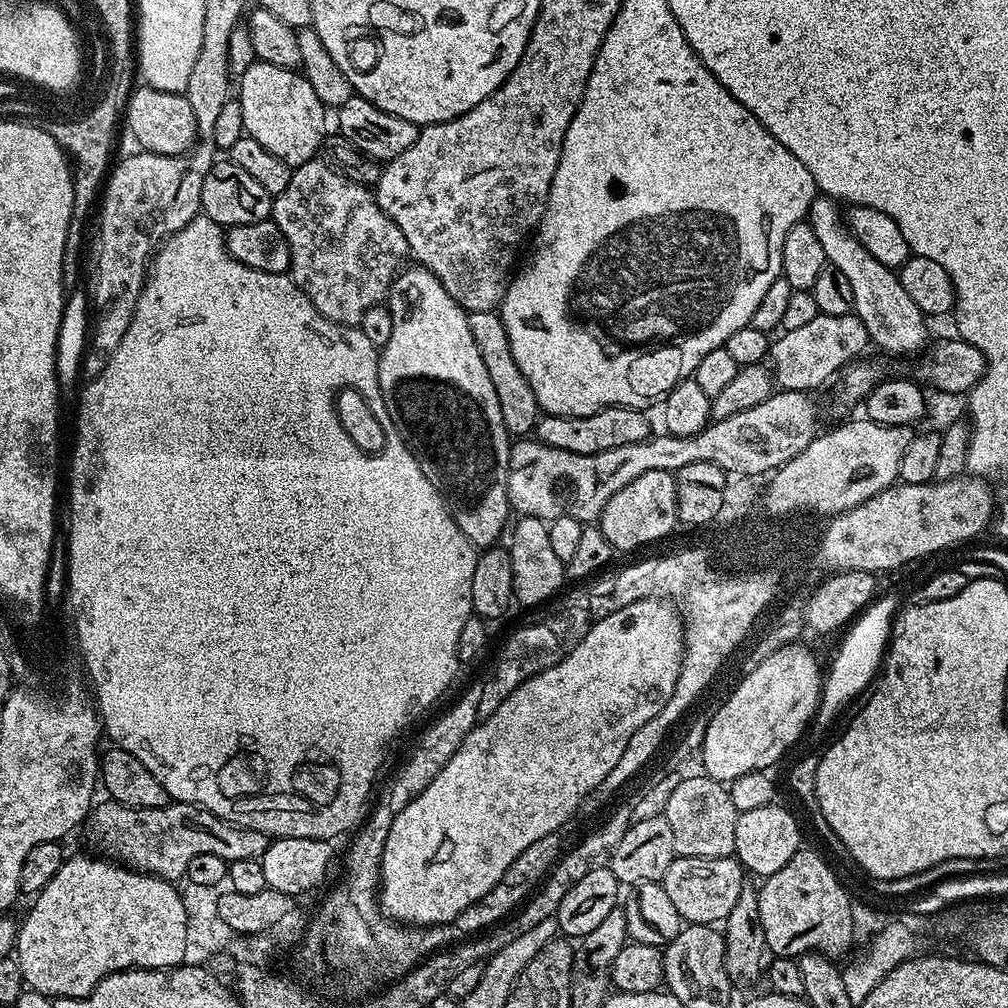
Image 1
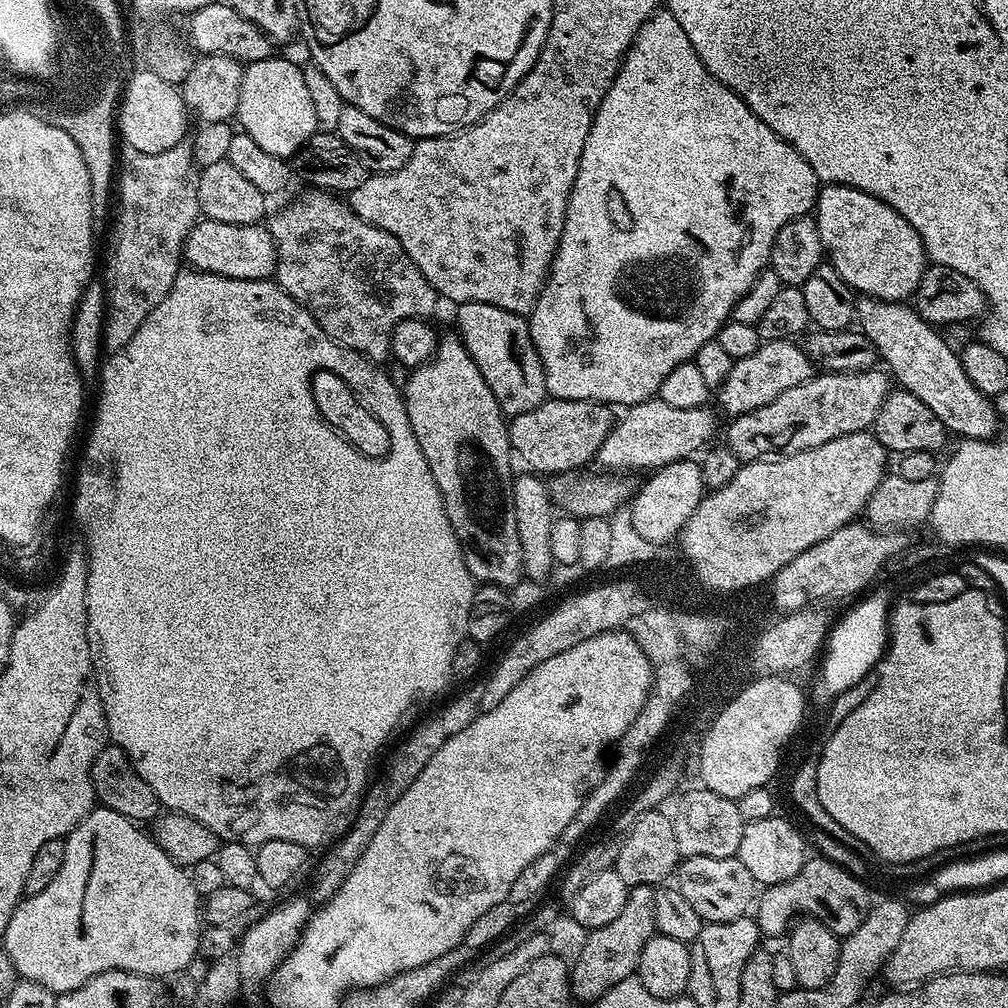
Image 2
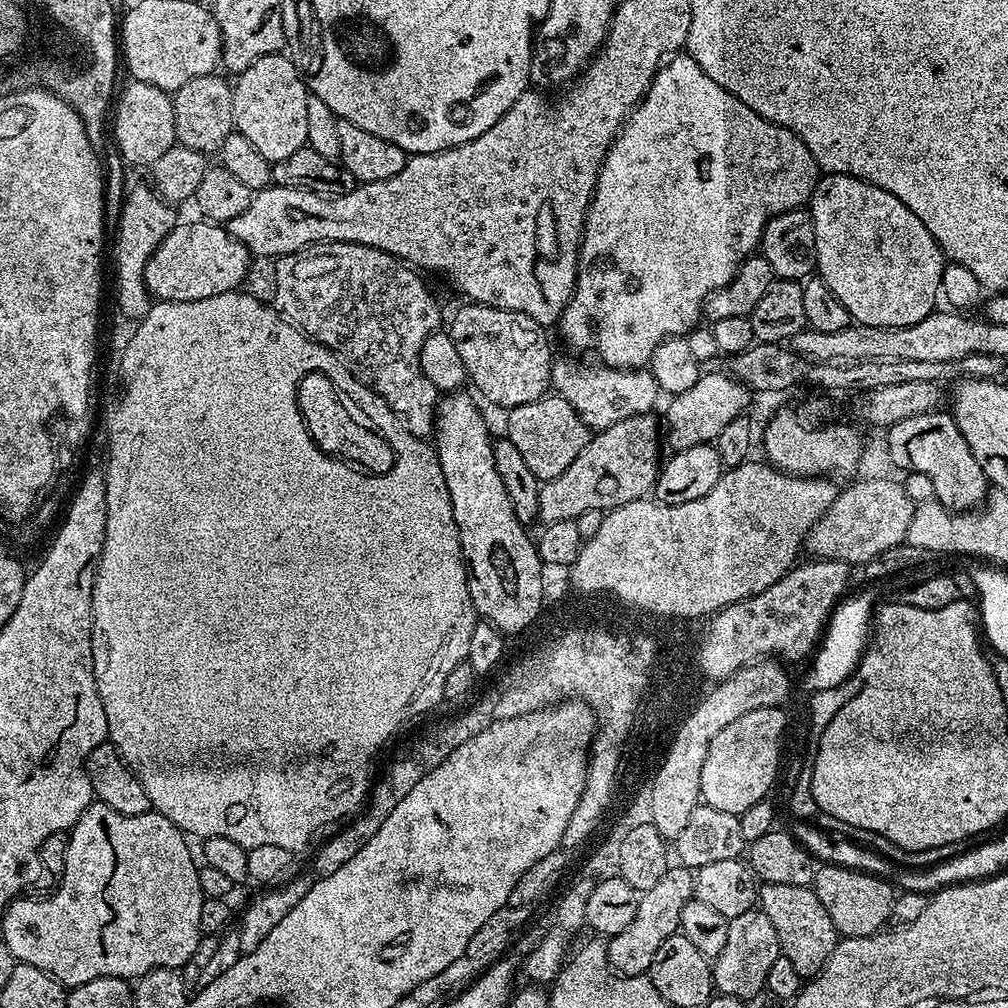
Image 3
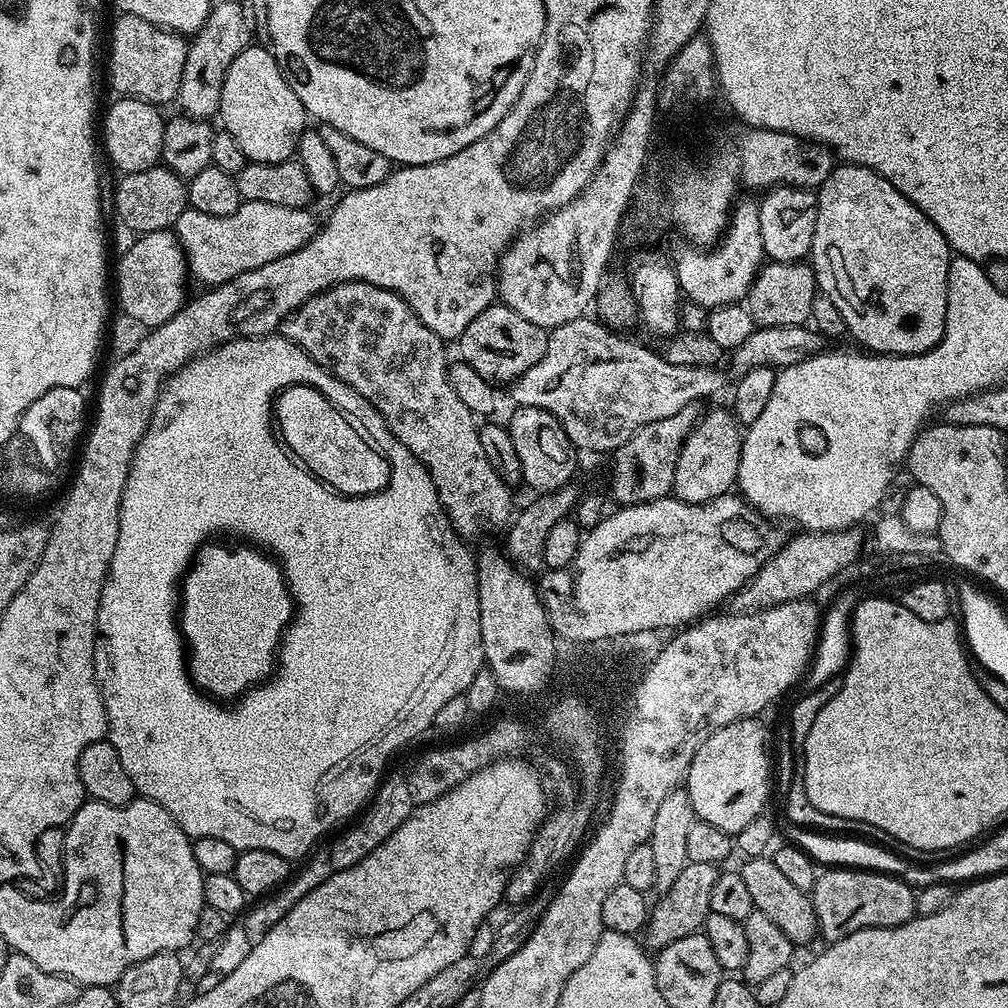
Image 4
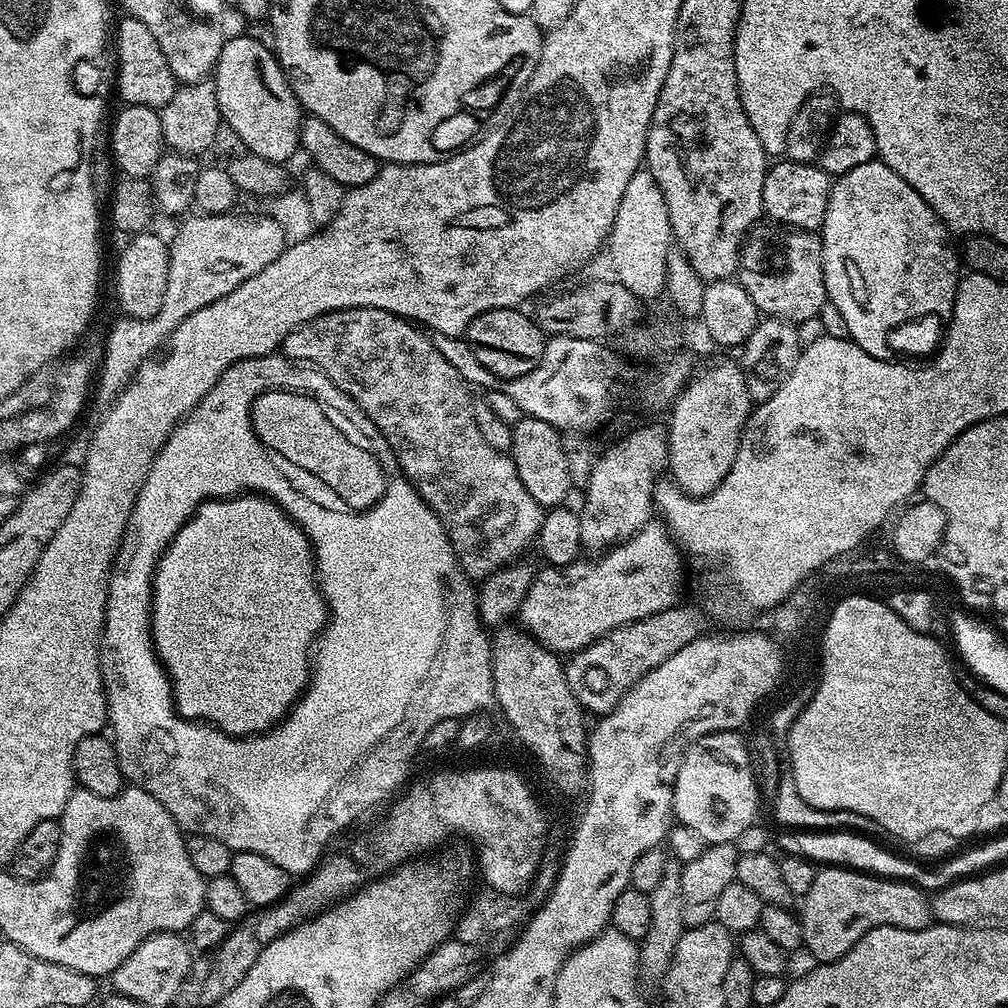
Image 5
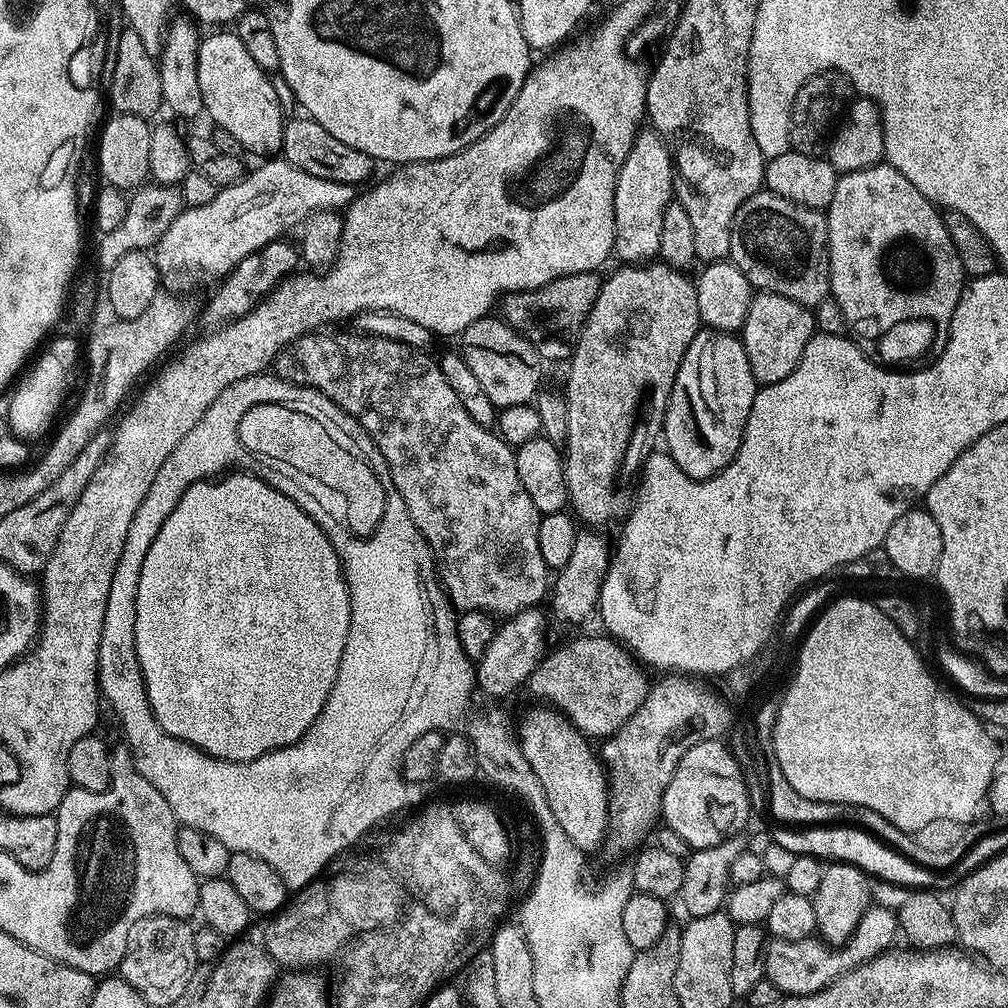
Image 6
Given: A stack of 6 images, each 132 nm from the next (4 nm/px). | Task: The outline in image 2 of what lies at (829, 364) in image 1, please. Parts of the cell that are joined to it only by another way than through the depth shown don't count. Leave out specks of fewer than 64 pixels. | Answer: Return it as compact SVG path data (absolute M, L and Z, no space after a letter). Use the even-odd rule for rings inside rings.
M769 340L761 343L760 349L750 354L750 358L742 358L733 363L726 382L718 389L721 408L719 411L729 412L729 417L735 418L743 412L758 410L774 402L774 398L790 390L790 386L804 384L813 375L812 360L804 353L799 343L791 340Z

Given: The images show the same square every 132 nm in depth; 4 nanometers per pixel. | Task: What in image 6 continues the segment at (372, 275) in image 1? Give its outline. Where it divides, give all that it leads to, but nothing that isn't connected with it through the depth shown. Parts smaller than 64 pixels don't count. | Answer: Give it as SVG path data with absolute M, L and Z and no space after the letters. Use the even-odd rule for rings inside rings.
M320 330L315 334L299 336L297 340L286 345L278 353L274 361L275 375L289 380L295 384L301 384L307 388L317 388L319 392L324 392L326 398L330 398L346 414L350 414L363 426L370 434L370 438L378 446L382 458L390 466L390 478L394 482L396 492L402 494L406 502L406 510L410 510L410 518L418 526L422 535L428 540L433 553L444 552L444 564L442 560L442 584L452 606L459 611L483 611L495 614L500 618L511 618L519 612L524 612L528 608L537 607L540 600L547 597L550 588L550 569L542 559L542 552L538 547L538 526L542 513L530 502L530 494L526 494L526 486L518 478L518 466L516 465L516 453L513 445L501 440L495 431L478 426L470 414L466 414L466 406L458 398L452 382L442 374L439 363L435 359L428 357L427 351L411 348L402 342L396 342L390 338L381 336L365 336L363 332L349 330L349 332L332 332L336 330Z

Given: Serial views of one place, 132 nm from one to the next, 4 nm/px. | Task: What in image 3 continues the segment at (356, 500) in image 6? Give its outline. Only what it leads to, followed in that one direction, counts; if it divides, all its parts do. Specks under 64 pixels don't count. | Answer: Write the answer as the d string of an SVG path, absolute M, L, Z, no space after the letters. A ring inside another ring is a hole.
M321 372L306 374L296 385L300 412L316 445L329 456L339 456L353 465L359 466L365 473L379 474L388 472L396 461L396 453L386 442L386 438L377 432L369 421L358 418L358 414L349 411L338 398L334 382L330 376Z

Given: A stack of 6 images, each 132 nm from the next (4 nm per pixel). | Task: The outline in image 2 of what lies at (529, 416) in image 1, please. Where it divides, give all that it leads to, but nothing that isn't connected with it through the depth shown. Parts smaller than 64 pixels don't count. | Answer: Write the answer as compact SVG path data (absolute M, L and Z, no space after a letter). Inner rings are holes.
M466 302L455 311L455 331L470 358L474 358L478 370L482 370L482 378L486 378L486 386L490 386L490 394L494 394L505 417L526 414L549 399L542 358L538 358L538 350L530 338L528 321L521 313L502 310L486 302Z

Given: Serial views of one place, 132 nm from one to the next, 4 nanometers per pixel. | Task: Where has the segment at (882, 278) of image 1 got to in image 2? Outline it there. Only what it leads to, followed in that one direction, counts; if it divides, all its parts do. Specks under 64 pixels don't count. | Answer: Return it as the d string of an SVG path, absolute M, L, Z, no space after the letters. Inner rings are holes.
M860 298L856 302L856 320L859 331L864 332L866 338L870 338L870 342L876 347L877 357L882 361L883 367L894 377L895 383L897 380L900 383L897 385L903 391L914 394L914 398L918 398L918 402L926 402L926 406L930 406L931 412L938 417L938 422L942 422L945 430L951 435L953 432L956 438L966 440L989 439L993 433L991 431L996 424L998 425L995 403L989 397L983 396L974 386L974 382L970 382L970 378L966 378L966 370L962 370L962 362L957 349L955 347L952 349L936 333L939 331L916 313L915 307L895 300Z

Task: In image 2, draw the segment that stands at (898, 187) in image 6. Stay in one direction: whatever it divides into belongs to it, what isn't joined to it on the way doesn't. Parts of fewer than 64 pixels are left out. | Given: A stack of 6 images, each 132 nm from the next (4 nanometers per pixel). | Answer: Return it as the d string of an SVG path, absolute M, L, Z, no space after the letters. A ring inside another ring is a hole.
M825 184L816 197L814 219L818 234L822 234L827 263L852 287L853 292L864 298L897 302L915 297L916 287L918 282L922 282L922 274L929 259L918 230L914 230L914 226L910 226L910 222L906 222L906 218L902 218L894 206L886 206L886 202L874 198L874 194L866 194L845 184Z

